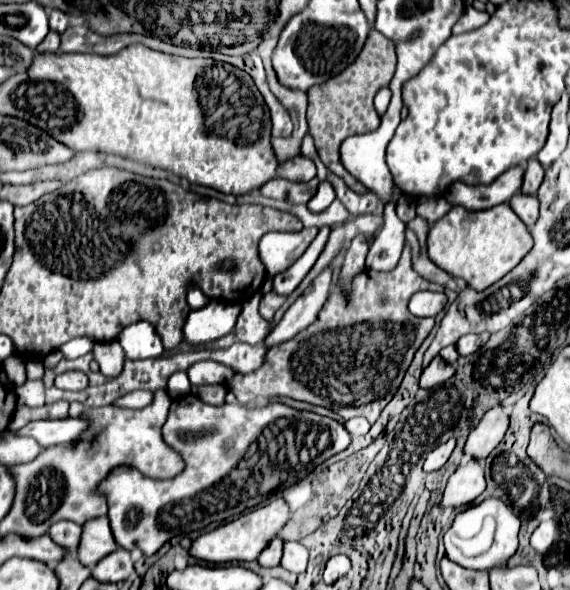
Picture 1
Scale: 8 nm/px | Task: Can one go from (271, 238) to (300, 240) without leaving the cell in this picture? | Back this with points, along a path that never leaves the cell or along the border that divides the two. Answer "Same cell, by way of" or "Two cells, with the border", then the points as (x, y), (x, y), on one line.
Same cell, by way of (286, 241)

